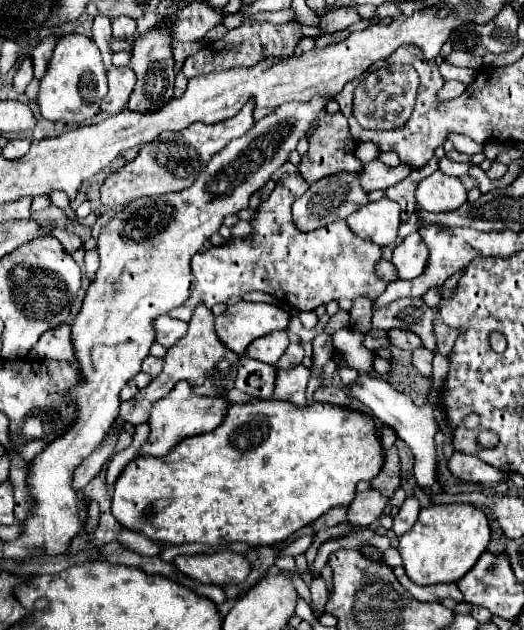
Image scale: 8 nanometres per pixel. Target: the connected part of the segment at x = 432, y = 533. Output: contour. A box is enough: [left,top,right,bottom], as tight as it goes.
[399,503,489,585]

